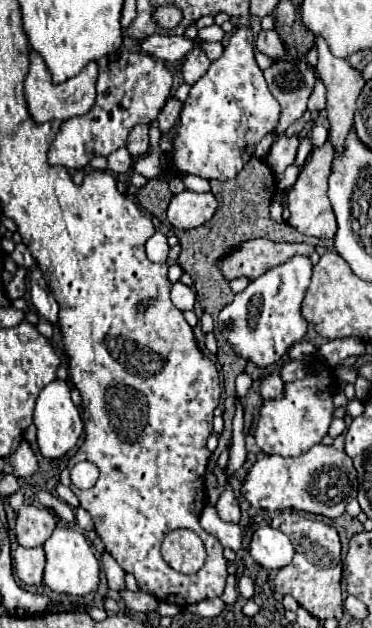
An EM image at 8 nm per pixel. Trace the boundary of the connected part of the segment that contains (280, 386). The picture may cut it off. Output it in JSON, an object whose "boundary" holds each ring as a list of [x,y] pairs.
{"boundary":[[[270,375],[266,379],[262,379],[262,389],[260,395],[268,401],[268,399],[282,399],[284,395],[284,381],[278,375]]]}

